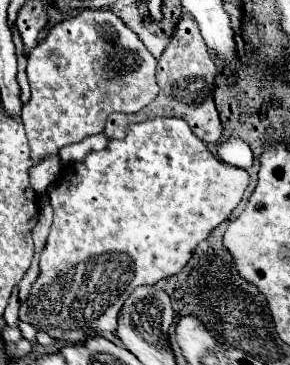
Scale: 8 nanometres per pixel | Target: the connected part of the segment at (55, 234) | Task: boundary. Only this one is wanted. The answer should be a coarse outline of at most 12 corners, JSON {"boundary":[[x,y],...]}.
{"boundary":[[180,118],[66,166],[20,320],[116,334],[248,172]]}

